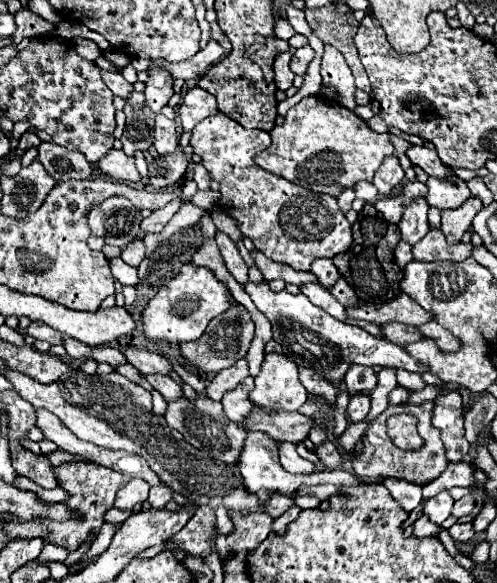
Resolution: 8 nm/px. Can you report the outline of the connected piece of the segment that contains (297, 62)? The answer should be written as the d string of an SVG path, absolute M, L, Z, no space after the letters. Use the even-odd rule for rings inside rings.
M311 46L299 48L299 50L291 56L291 64L289 64L289 66L291 66L291 72L297 74L297 76L305 76L307 66L309 66L309 62L313 60L313 56L315 56L315 52L313 52Z

